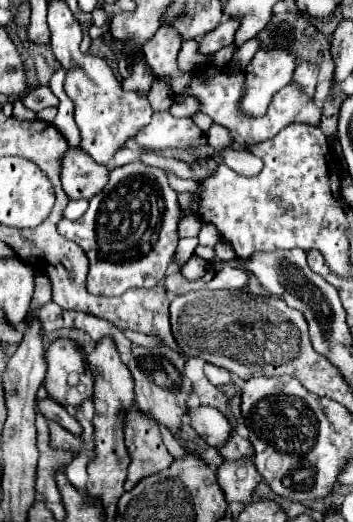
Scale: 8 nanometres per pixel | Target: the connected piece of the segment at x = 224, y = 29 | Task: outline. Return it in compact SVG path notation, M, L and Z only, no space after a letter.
M225 18L213 32L207 32L207 36L199 42L199 50L203 54L215 54L223 46L231 46L235 42L235 32L239 28L237 18Z

